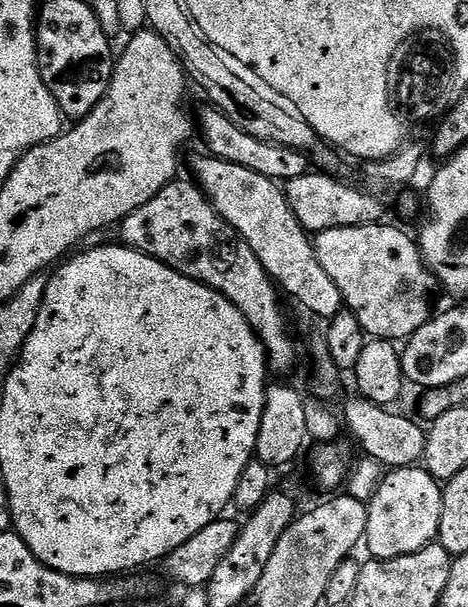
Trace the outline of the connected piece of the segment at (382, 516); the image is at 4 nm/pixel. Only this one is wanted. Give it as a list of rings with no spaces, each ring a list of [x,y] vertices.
[[[396,467],[384,474],[375,496],[367,503],[369,525],[365,548],[372,560],[405,557],[417,553],[439,538],[443,487],[430,475],[426,467]]]

